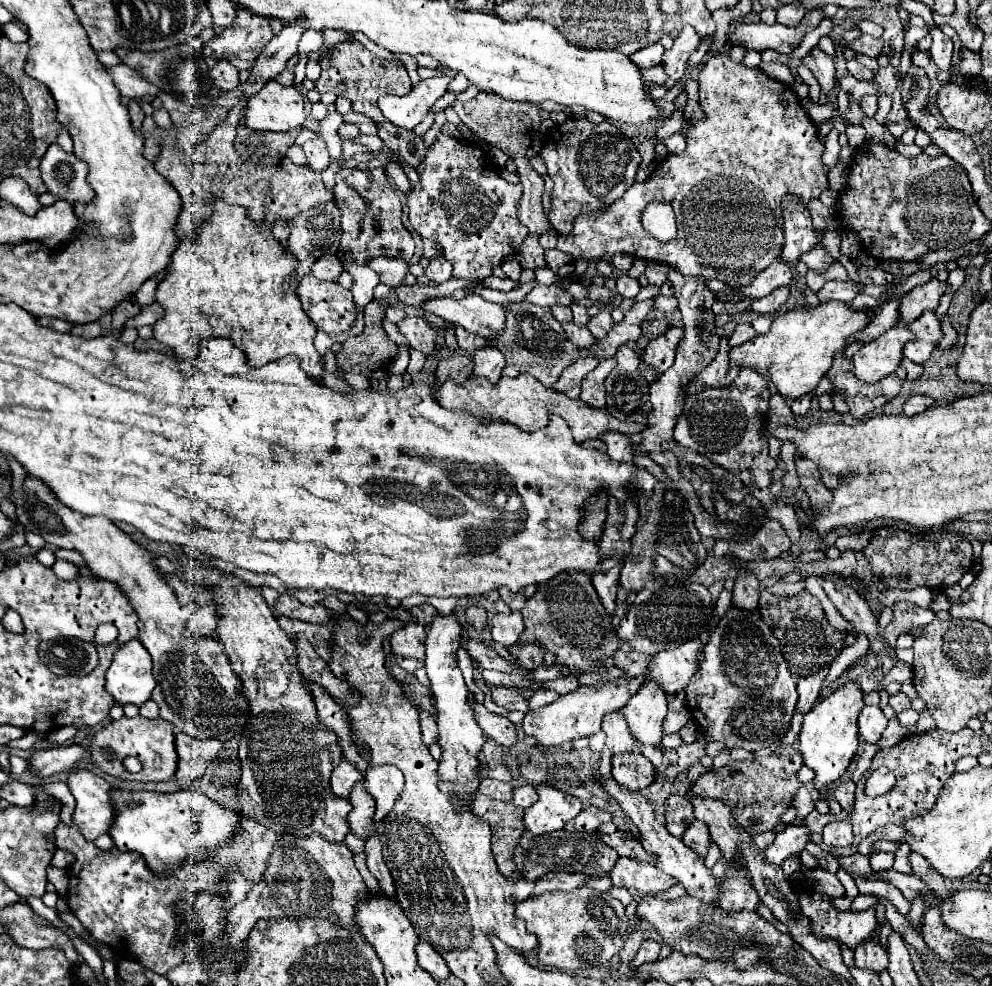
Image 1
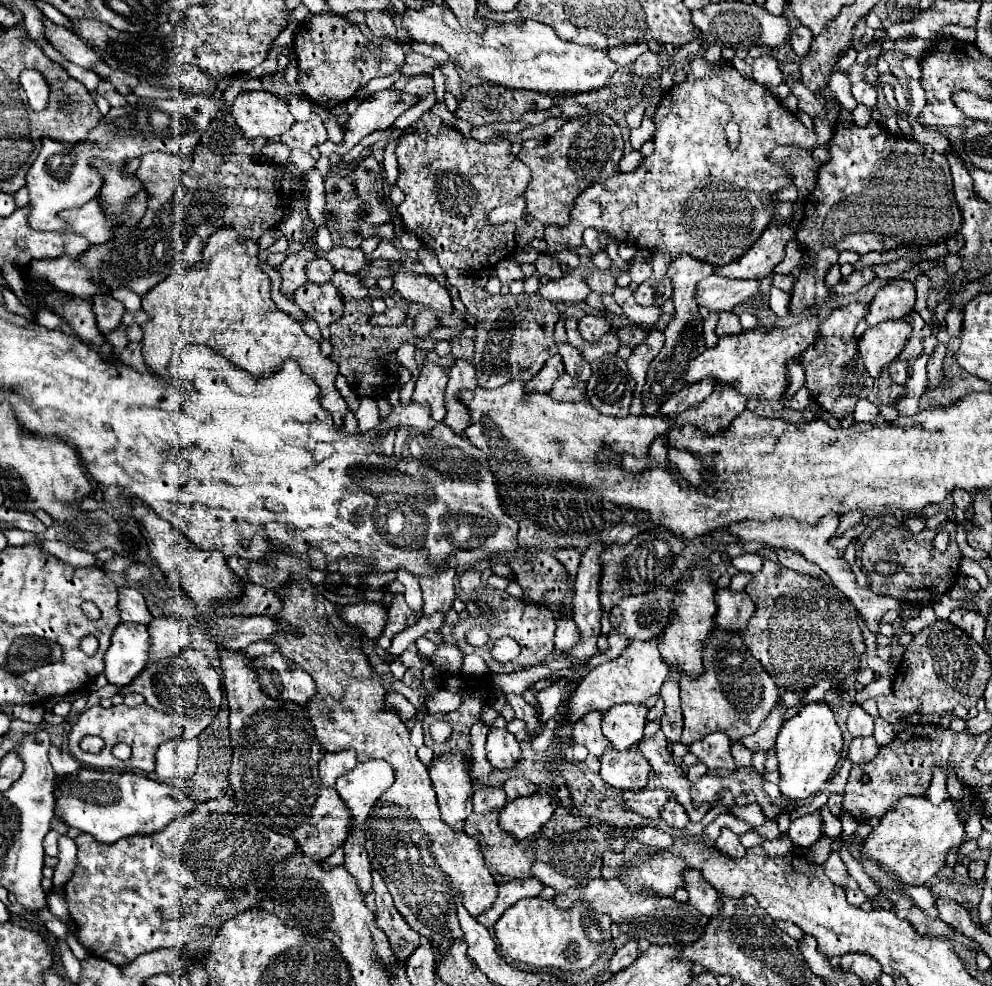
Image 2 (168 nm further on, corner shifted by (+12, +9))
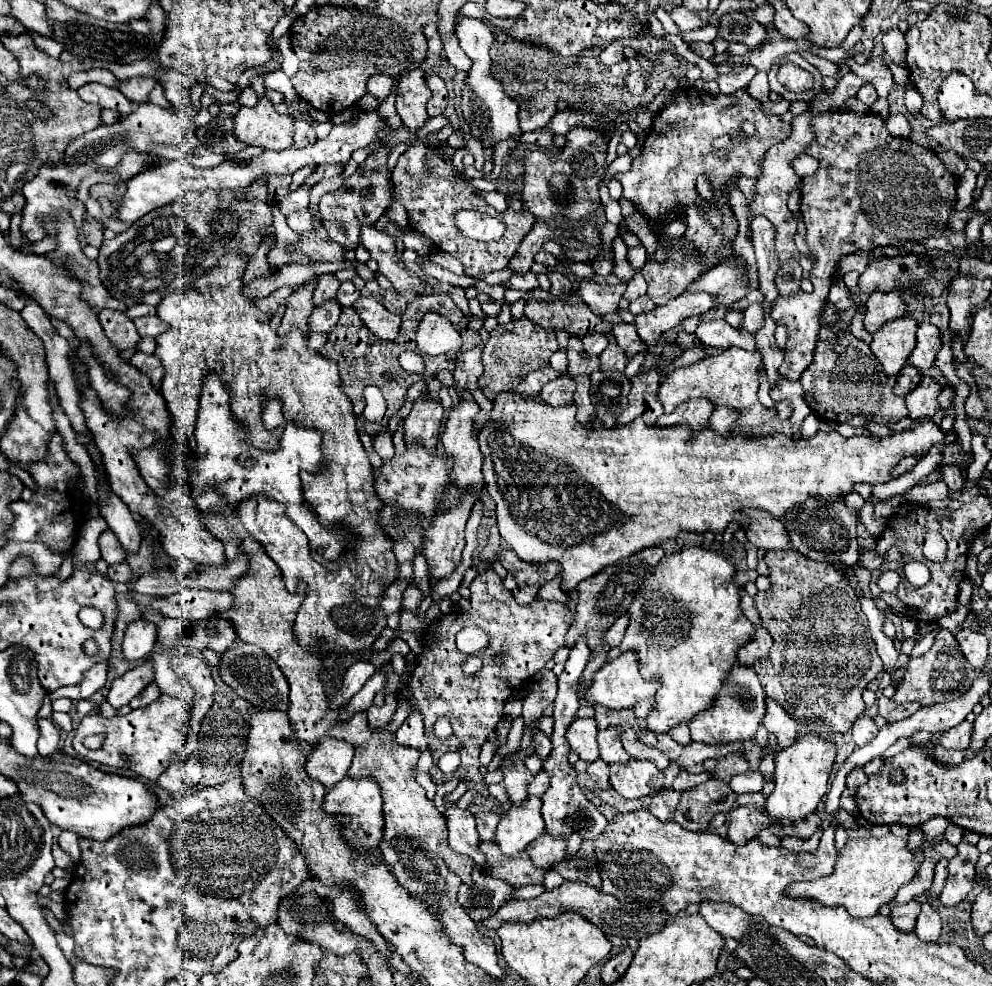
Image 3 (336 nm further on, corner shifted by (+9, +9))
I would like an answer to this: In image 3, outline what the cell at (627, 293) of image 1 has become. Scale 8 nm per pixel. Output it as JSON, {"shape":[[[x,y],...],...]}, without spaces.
{"shape":[[[685,291],[683,295],[671,299],[663,307],[657,307],[655,311],[649,311],[645,315],[635,315],[635,327],[641,341],[645,341],[647,345],[657,343],[665,331],[673,329],[683,319],[701,315],[713,307],[715,307],[715,297],[711,297],[709,293]]]}

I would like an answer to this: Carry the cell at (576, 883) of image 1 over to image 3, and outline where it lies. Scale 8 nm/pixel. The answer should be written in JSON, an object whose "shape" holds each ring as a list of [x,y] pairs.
{"shape":[[[481,867],[473,869],[473,885],[467,887],[461,883],[459,887],[459,903],[469,913],[469,917],[477,923],[483,923],[487,917],[495,915],[501,905],[505,905],[515,889],[507,885],[507,881],[499,881],[491,875],[485,875]]]}

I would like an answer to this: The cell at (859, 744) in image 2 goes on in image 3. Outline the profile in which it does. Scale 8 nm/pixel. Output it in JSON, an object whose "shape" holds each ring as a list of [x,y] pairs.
{"shape":[[[851,769],[851,773],[847,775],[847,789],[851,789],[851,791],[855,791],[859,785],[863,785],[863,783],[867,783],[867,773],[865,773],[865,769]]]}

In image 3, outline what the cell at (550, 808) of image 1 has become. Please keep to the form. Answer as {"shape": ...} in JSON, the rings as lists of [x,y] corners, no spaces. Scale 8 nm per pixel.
{"shape":[[[529,795],[523,805],[511,805],[509,811],[501,817],[495,841],[505,855],[515,855],[523,851],[533,839],[537,839],[545,831],[541,805],[543,801],[539,797]]]}

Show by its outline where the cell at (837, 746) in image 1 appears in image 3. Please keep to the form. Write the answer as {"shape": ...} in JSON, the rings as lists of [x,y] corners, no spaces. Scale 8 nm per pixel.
{"shape":[[[815,731],[797,735],[795,743],[787,749],[781,749],[775,753],[775,789],[767,797],[765,809],[773,817],[785,817],[789,821],[799,821],[805,815],[813,813],[815,807],[821,803],[823,795],[827,793],[829,773],[833,769],[837,755],[837,745],[831,739],[823,739]]]}

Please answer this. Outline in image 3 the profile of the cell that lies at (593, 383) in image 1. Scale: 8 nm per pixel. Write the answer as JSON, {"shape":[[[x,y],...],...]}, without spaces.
{"shape":[[[561,375],[555,381],[543,385],[541,399],[553,407],[561,407],[573,403],[573,393],[575,393],[575,381],[567,375]]]}

